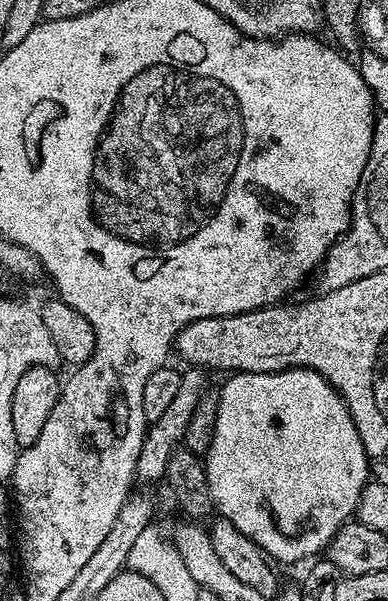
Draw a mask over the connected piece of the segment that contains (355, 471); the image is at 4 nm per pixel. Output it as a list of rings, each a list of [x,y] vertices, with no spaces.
[[[299,368],[278,370],[269,374],[236,372],[225,378],[228,379],[225,380],[224,386],[219,387],[218,420],[214,424],[212,443],[207,454],[202,458],[213,507],[218,511],[219,517],[230,520],[230,524],[234,524],[234,528],[238,528],[238,532],[242,532],[242,536],[250,536],[250,540],[254,540],[254,544],[266,548],[266,552],[270,552],[270,556],[276,559],[277,563],[300,562],[303,558],[313,557],[312,559],[315,559],[317,556],[323,555],[328,549],[334,532],[338,532],[338,528],[342,528],[345,522],[355,515],[360,494],[370,481],[368,457],[362,448],[358,428],[354,424],[346,404],[340,399],[340,393],[318,372]]]

